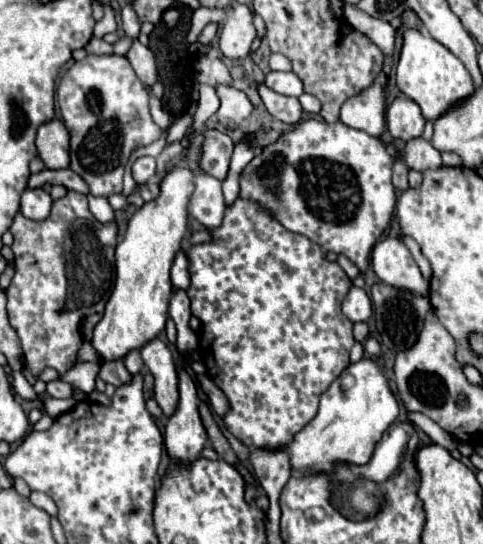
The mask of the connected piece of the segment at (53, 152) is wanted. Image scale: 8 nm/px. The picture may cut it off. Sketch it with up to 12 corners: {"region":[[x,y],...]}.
{"region":[[59,120],[37,128],[45,168],[69,166],[69,132]]}

